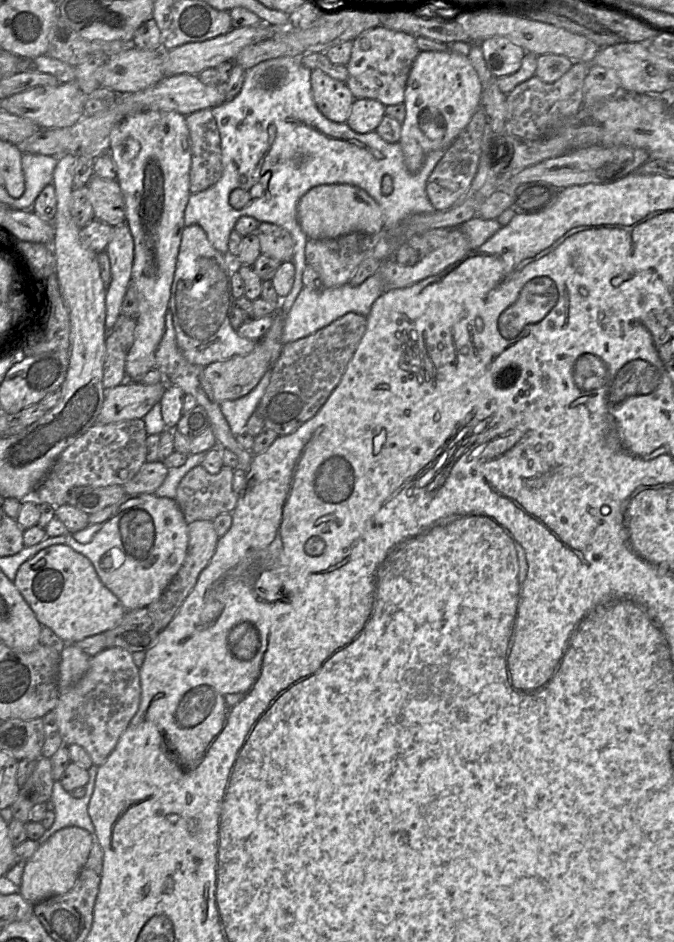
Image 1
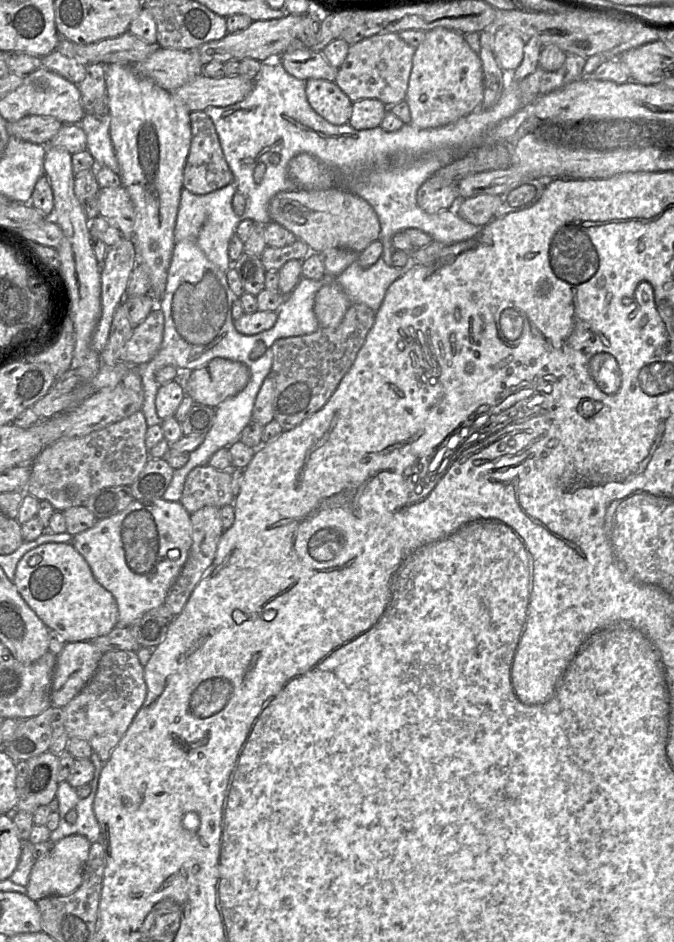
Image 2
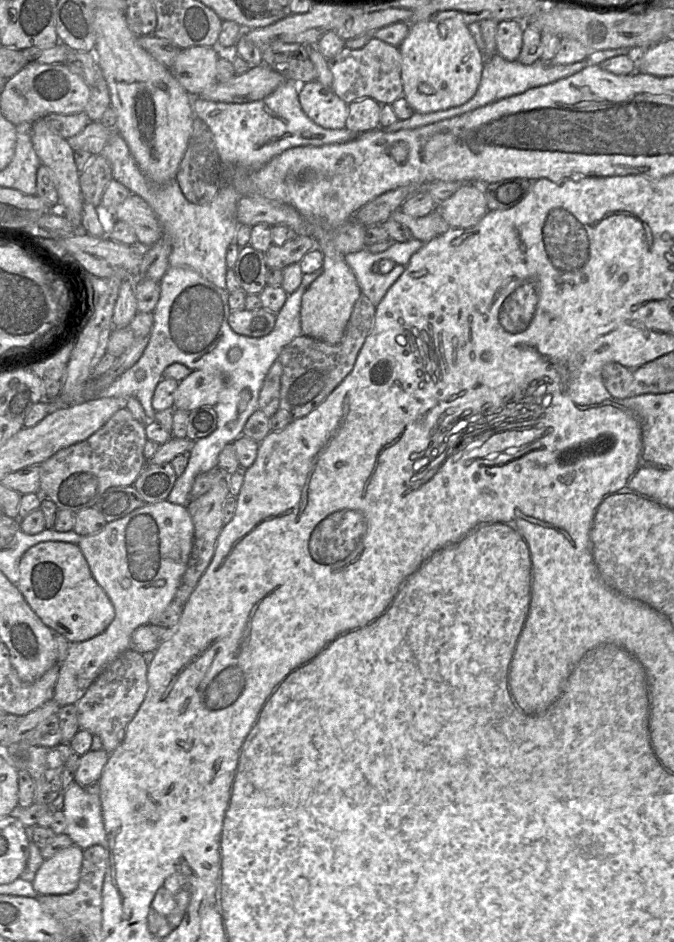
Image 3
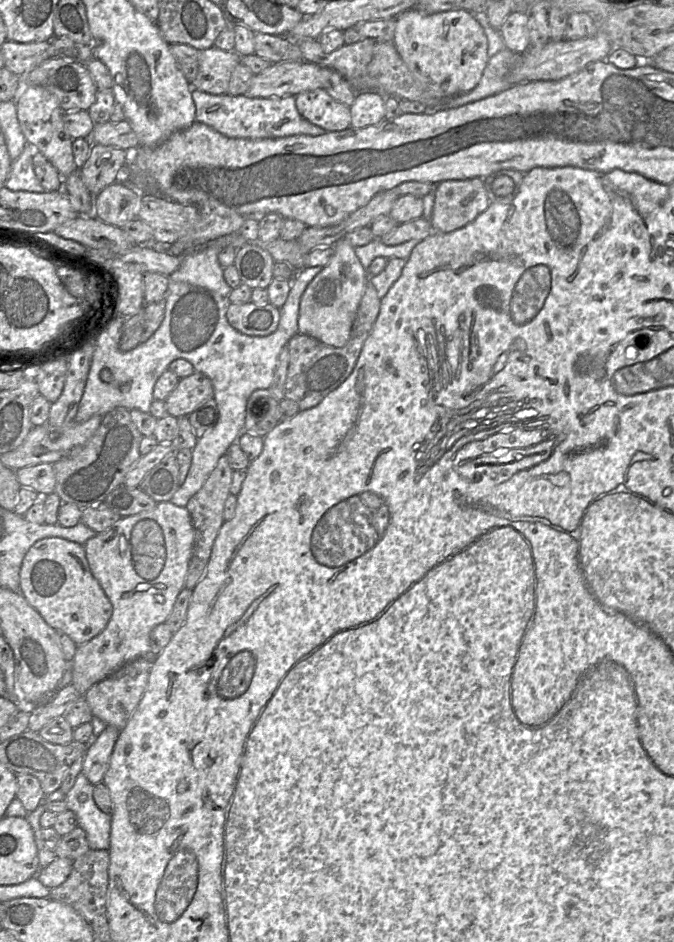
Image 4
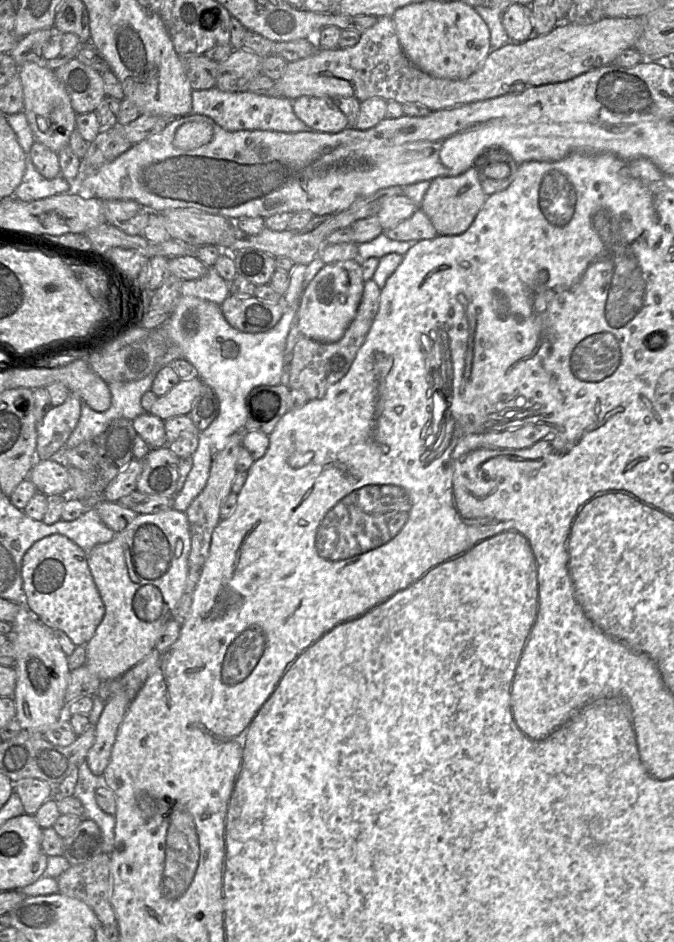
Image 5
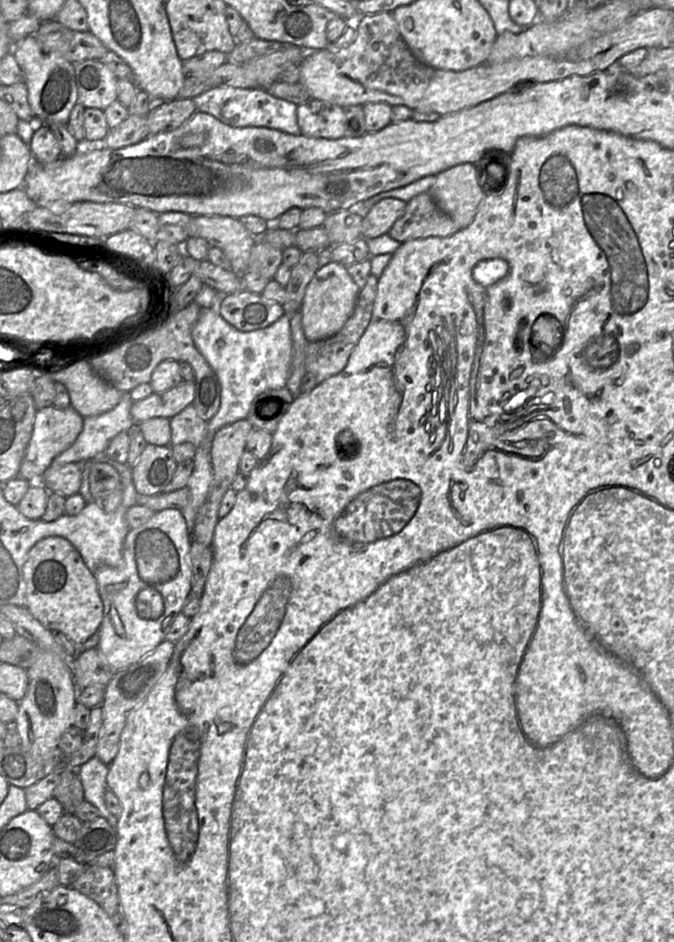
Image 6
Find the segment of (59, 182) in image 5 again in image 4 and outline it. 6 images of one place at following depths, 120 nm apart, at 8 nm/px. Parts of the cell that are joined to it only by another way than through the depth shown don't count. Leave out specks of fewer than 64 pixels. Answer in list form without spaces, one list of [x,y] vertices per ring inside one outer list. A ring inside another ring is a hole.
[[[27,143],[21,155],[12,162],[9,177],[5,183],[5,187],[10,191],[45,192],[34,172],[34,152],[33,147]]]

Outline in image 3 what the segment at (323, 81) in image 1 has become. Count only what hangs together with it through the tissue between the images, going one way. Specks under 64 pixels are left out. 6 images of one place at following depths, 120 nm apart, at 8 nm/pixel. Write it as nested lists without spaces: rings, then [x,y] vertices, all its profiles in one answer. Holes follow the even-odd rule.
[[[319,81],[299,85],[299,102],[304,113],[316,124],[327,129],[343,129],[349,115],[349,104],[331,87]]]

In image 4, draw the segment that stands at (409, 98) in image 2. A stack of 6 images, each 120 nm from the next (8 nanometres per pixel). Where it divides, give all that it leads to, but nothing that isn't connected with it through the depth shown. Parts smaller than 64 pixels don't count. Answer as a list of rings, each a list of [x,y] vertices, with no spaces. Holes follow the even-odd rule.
[[[413,8],[399,15],[396,18],[396,21],[397,22],[396,22],[396,28],[394,33],[393,44],[397,52],[399,53],[402,60],[409,68],[414,78],[418,80],[419,83],[422,85],[422,87],[425,88],[428,92],[433,92],[435,94],[436,99],[445,99],[445,98],[451,98],[457,95],[461,95],[461,94],[470,92],[477,86],[477,84],[482,78],[483,72],[487,66],[487,63],[490,57],[488,56],[488,53],[487,53],[488,51],[487,36],[482,26],[476,20],[472,12],[461,9],[461,10],[450,10],[446,12],[438,12],[438,13],[424,13],[419,11],[418,9]]]

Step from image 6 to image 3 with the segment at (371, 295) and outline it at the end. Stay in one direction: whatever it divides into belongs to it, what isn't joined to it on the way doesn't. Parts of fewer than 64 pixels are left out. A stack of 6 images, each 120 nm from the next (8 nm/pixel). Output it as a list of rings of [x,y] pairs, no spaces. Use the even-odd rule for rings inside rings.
[[[361,293],[354,304],[344,337],[338,344],[328,344],[318,339],[301,335],[286,345],[278,360],[282,366],[280,409],[288,411],[292,420],[302,418],[316,408],[352,371],[356,358],[370,334],[376,307]]]

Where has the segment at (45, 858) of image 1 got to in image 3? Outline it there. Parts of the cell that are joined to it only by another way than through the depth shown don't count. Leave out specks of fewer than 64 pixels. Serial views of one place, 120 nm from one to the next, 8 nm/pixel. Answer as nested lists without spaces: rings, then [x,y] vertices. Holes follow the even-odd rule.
[[[73,844],[44,860],[32,881],[40,896],[64,895],[73,892],[79,883],[83,850]]]

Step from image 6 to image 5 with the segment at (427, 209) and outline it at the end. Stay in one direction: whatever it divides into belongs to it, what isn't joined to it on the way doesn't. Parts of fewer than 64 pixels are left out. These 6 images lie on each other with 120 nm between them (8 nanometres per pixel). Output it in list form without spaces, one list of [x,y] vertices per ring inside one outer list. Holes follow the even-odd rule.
[[[420,207],[409,218],[383,232],[388,238],[396,241],[419,241],[432,239],[438,235],[432,222]]]

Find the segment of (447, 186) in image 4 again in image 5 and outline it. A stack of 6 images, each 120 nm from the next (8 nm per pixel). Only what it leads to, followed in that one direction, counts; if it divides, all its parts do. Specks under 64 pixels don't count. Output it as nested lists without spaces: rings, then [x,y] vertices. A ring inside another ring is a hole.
[[[471,167],[458,176],[442,176],[431,180],[419,207],[428,216],[439,235],[459,235],[473,223],[486,198],[479,181],[478,168]]]

